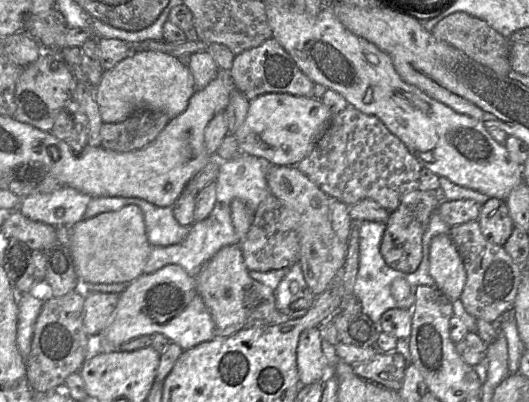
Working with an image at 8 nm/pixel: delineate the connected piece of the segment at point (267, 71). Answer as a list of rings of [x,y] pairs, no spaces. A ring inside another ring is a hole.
[[[272,37],[255,48],[235,55],[229,73],[236,89],[248,101],[267,93],[287,93],[306,98],[313,98],[314,95],[315,84],[299,69],[280,43]]]

